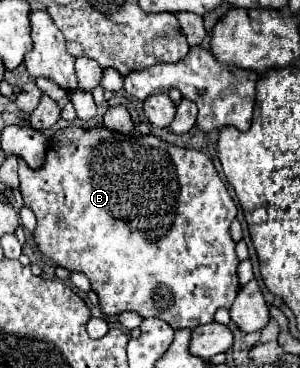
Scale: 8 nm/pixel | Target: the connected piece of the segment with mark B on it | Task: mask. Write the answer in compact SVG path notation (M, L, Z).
M70 126L66 130L60 130L54 134L54 140L48 148L46 154L46 162L40 170L32 170L24 160L18 160L18 176L20 176L20 192L24 198L24 204L36 214L38 226L34 230L34 240L40 248L42 254L46 254L48 258L52 258L58 266L68 268L68 270L76 270L82 272L90 278L92 290L98 294L100 298L100 310L110 316L110 314L120 314L120 312L136 312L142 318L150 318L156 316L164 322L168 322L174 330L180 328L196 328L200 324L208 324L214 320L214 314L218 308L230 308L240 284L238 284L238 276L236 276L236 268L238 268L238 258L236 258L236 242L230 236L230 222L236 218L238 210L234 200L230 198L224 182L220 180L212 160L208 156L204 156L198 150L192 148L178 148L172 146L168 142L164 142L158 136L138 136L138 134L118 134L112 132L108 128L92 128L92 130L84 130L84 128L76 128Z

